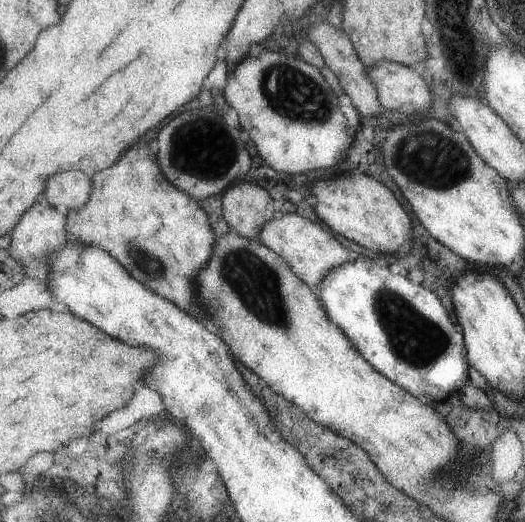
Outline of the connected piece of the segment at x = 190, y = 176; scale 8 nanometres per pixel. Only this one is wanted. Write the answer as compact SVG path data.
M188 110L162 128L156 150L158 164L174 186L202 202L208 196L230 190L250 172L252 158L240 138L240 132L242 128L234 130L224 122L220 110Z

